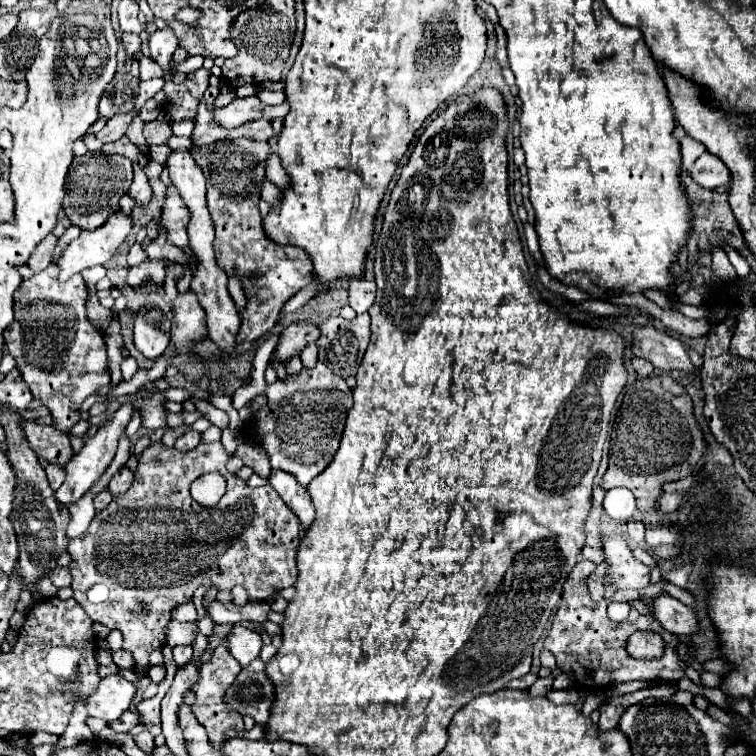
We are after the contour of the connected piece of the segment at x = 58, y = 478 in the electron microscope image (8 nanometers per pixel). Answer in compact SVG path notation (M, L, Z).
M50 464L50 466L46 468L46 474L48 474L48 482L50 482L52 490L58 490L58 488L62 486L62 480L64 480L64 468Z

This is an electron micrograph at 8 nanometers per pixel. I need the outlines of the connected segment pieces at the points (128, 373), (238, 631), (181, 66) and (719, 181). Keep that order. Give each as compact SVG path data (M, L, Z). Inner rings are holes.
M124 356L124 360L122 360L122 378L130 380L136 374L136 370L138 370L138 364L136 364L134 356Z
M236 624L232 628L228 640L230 640L230 654L240 662L240 666L246 666L260 656L262 638L258 632L252 632L252 630Z
M172 28L156 30L148 40L148 50L150 50L150 56L162 66L164 71L177 71L188 74L190 70L202 67L204 57L200 55L190 56L181 63L172 62L172 54L176 50L176 44L178 44L178 38L174 36Z
M704 152L690 168L690 176L704 188L716 188L716 186L728 186L730 184L730 170L718 156Z

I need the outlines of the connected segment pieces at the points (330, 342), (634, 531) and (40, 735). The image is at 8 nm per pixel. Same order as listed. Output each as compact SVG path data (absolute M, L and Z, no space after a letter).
M360 314L346 322L344 318L328 318L320 324L318 360L328 364L344 378L354 376L370 340L370 316Z
M630 522L628 524L628 536L634 544L642 544L644 542L644 528L640 522Z
M34 732L28 740L30 740L32 746L40 746L40 744L56 744L56 742L58 742L58 736L48 734L48 732Z

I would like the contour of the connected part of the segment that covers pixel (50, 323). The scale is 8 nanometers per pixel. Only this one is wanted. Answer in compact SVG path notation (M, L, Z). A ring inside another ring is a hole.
M50 264L50 268L34 274L32 278L24 280L18 290L14 292L14 320L10 328L4 332L4 344L14 356L16 366L28 384L30 392L44 402L44 406L50 408L54 426L62 432L68 432L78 420L80 420L80 406L82 402L94 394L100 386L110 382L110 370L108 370L108 356L106 356L106 342L104 334L94 328L86 316L86 300L88 300L88 288L84 278L72 276L66 282L58 282L58 268Z

